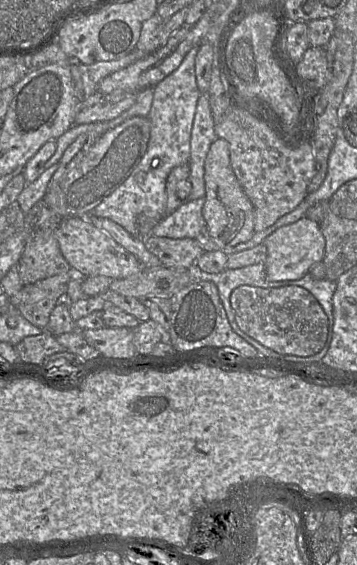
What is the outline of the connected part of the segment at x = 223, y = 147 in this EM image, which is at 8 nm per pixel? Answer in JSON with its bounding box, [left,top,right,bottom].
[203,138,255,251]

